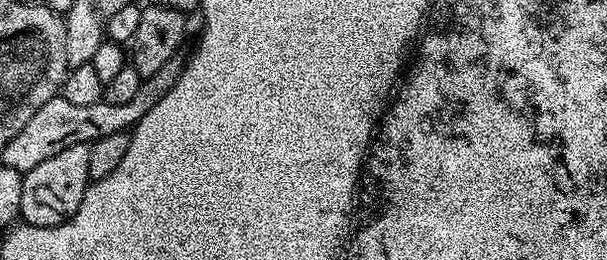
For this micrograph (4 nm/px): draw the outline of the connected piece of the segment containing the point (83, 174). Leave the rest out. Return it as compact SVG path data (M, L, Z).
M87 145L66 147L58 151L58 155L50 155L50 159L38 163L38 167L24 174L21 218L30 225L60 225L70 220L89 187L89 171L90 151Z

